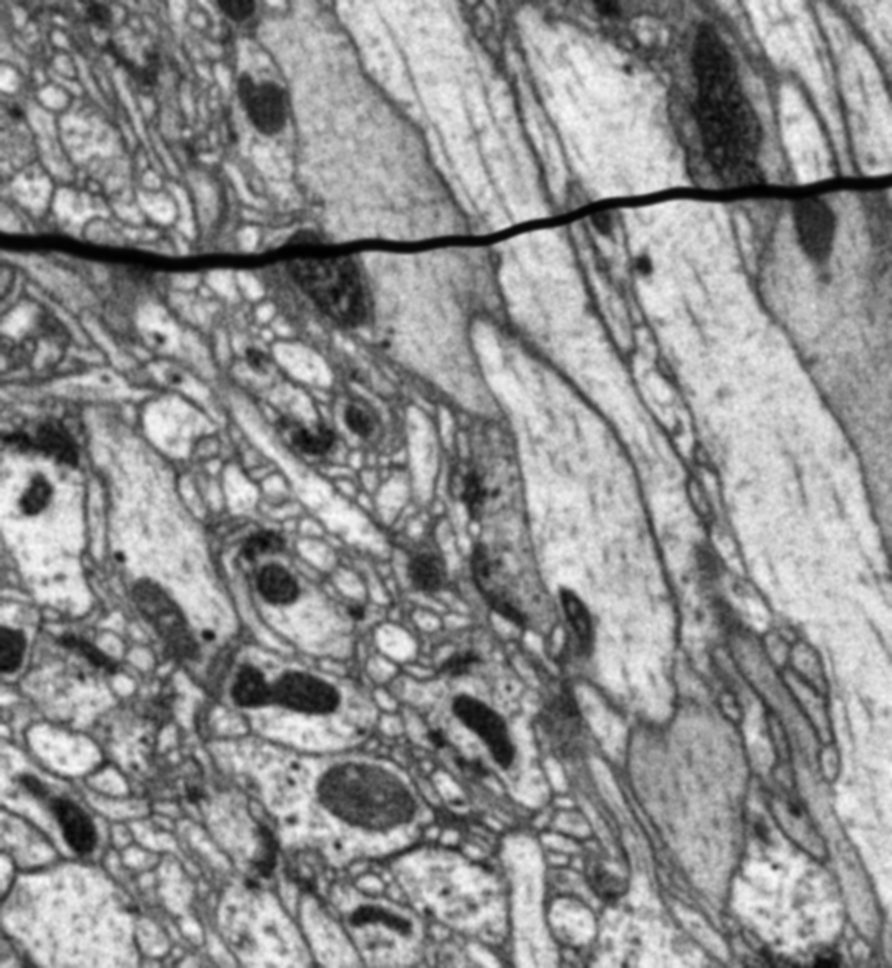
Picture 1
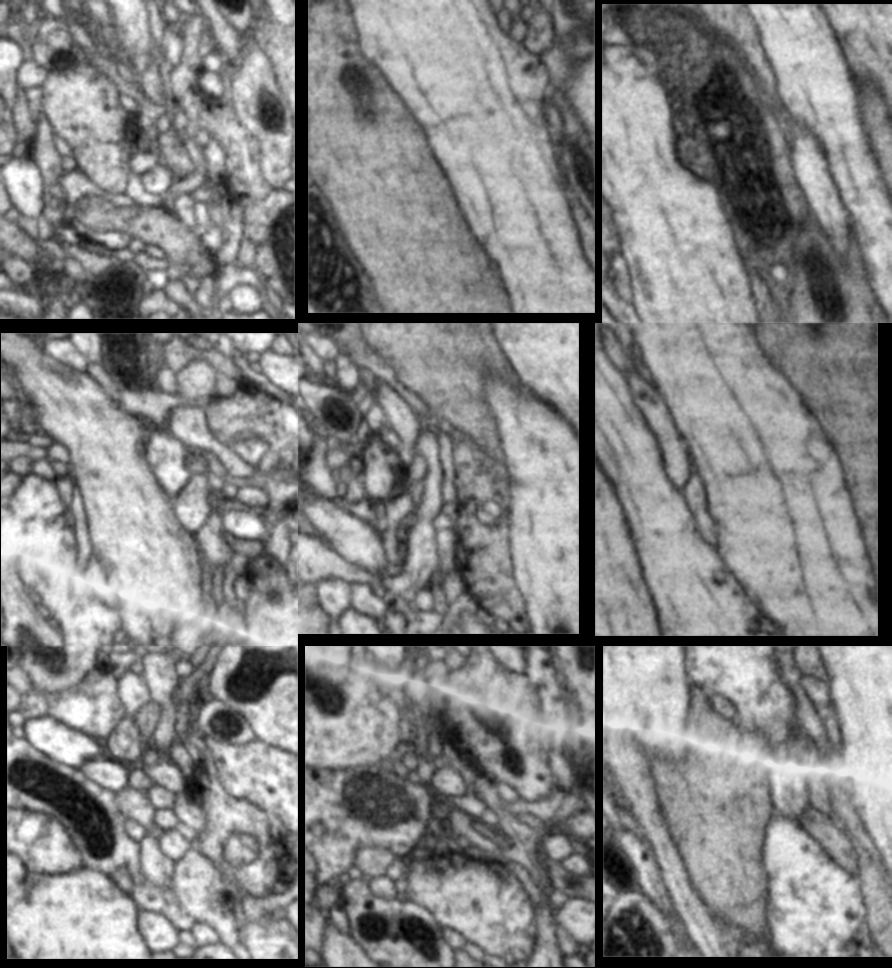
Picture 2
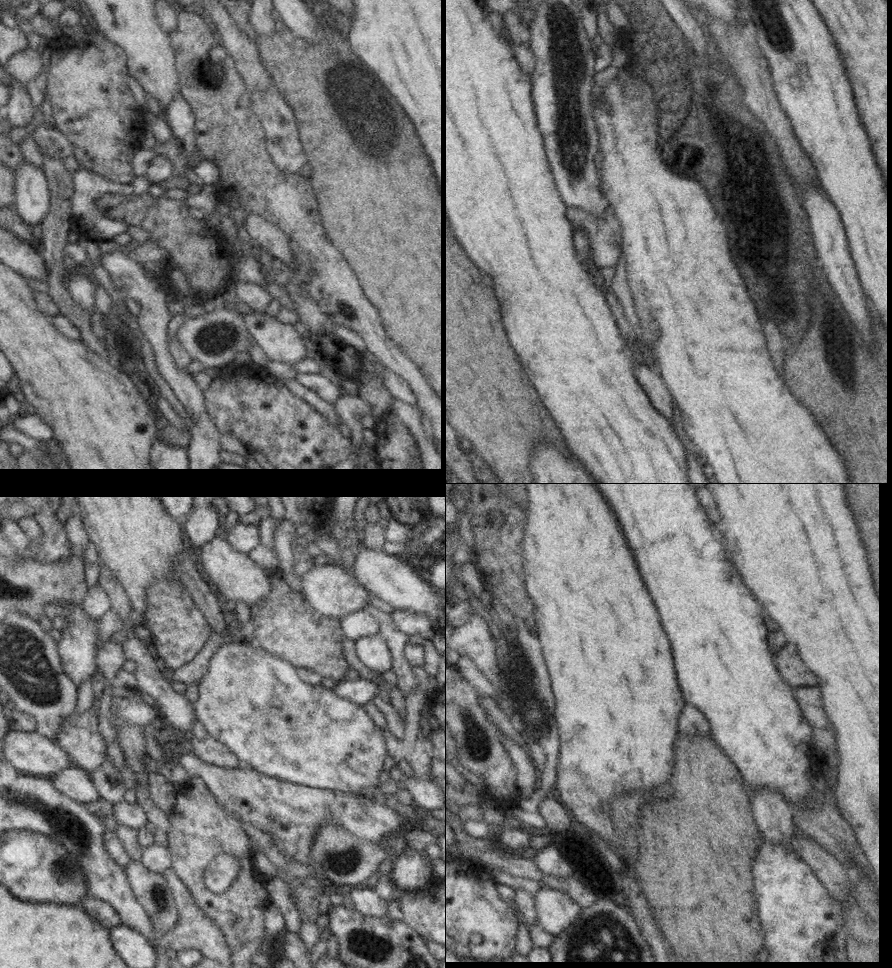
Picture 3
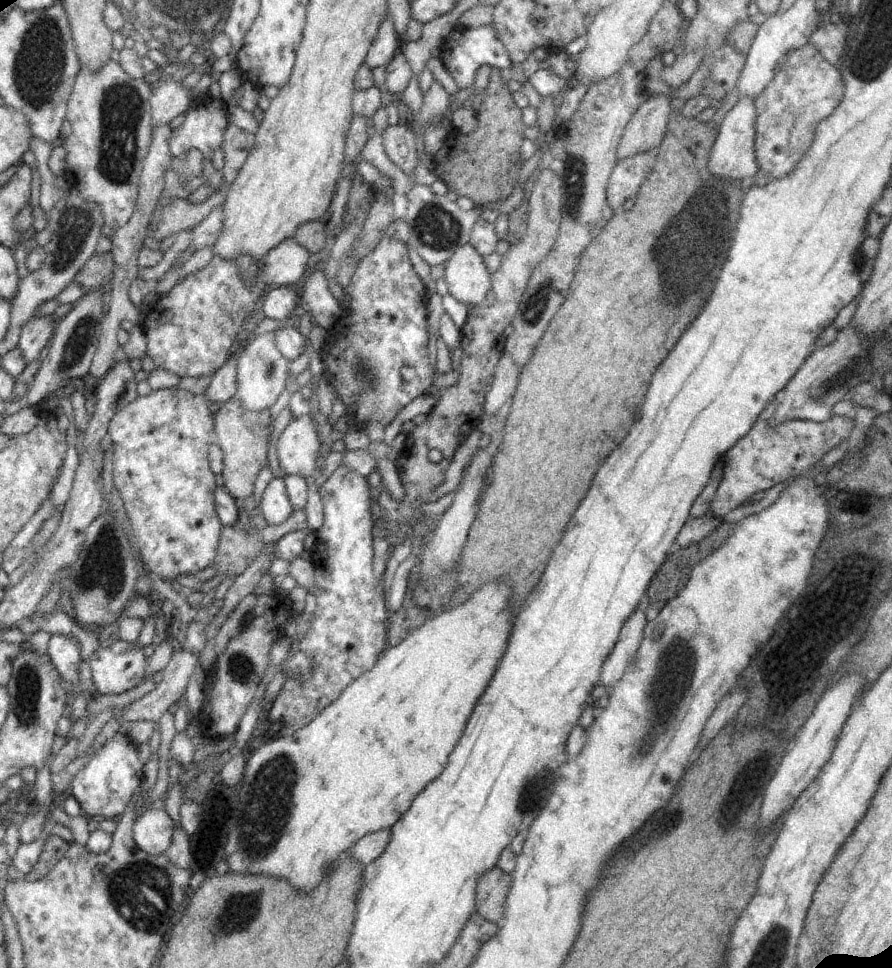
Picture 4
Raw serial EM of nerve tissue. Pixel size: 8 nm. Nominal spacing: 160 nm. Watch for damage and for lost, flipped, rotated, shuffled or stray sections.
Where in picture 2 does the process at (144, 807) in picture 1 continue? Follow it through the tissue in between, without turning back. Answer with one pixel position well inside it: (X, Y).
(134, 804)

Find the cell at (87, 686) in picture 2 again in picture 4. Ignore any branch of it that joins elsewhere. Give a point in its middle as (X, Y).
(37, 332)

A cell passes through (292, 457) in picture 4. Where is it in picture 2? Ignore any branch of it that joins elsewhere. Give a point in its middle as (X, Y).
(304, 556)

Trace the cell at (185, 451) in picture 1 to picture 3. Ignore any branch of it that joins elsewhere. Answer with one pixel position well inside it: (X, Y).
(171, 464)

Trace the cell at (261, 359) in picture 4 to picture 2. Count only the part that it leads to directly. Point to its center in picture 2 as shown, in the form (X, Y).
(210, 539)

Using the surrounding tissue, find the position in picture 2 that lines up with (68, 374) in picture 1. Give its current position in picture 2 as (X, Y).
(64, 397)

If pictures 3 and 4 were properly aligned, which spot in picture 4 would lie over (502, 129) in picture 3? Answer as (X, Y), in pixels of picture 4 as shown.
(773, 338)

